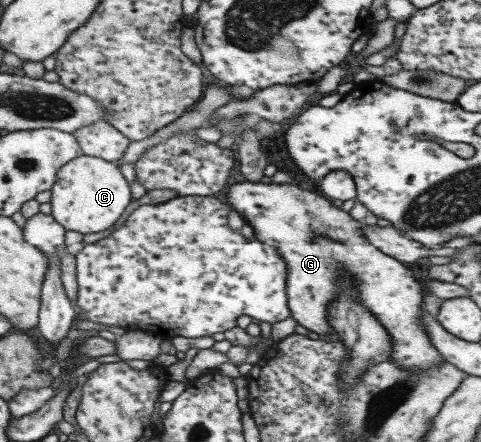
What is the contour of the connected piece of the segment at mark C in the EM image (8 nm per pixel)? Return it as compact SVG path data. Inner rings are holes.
M79 155L57 172L50 189L52 217L66 230L89 235L113 229L131 203L131 189L115 162Z

